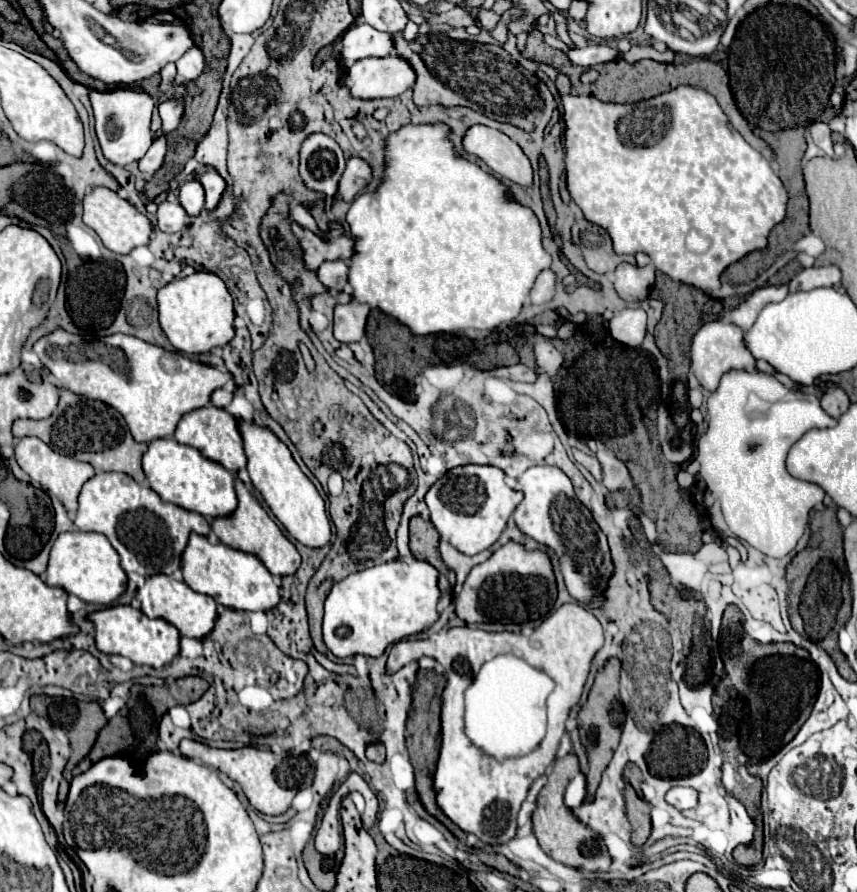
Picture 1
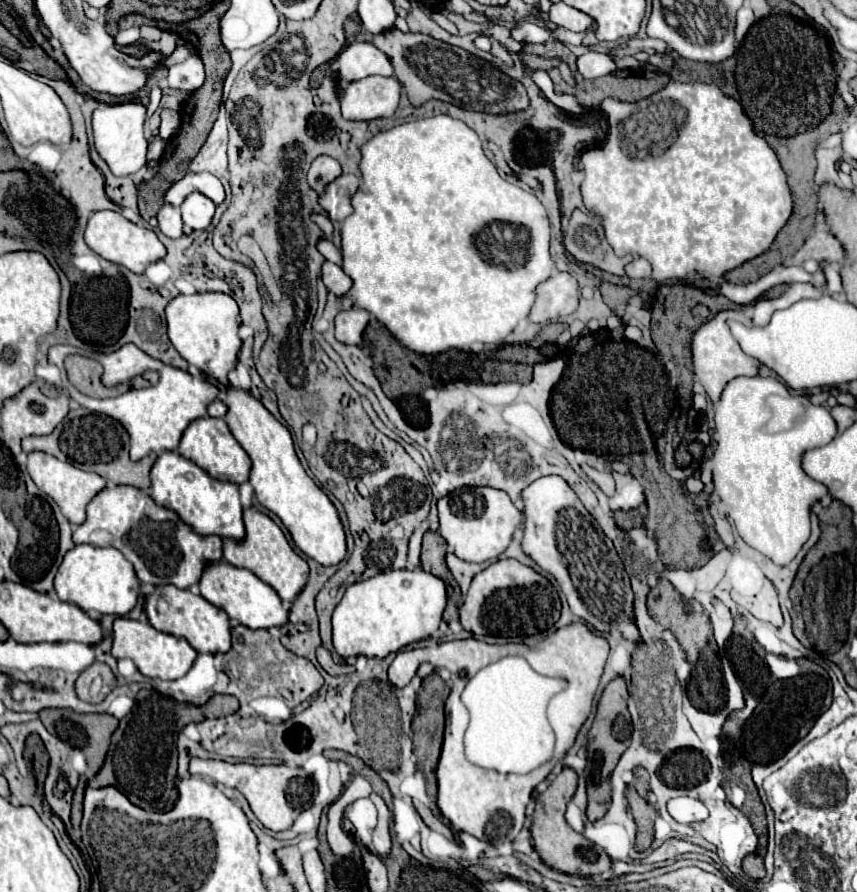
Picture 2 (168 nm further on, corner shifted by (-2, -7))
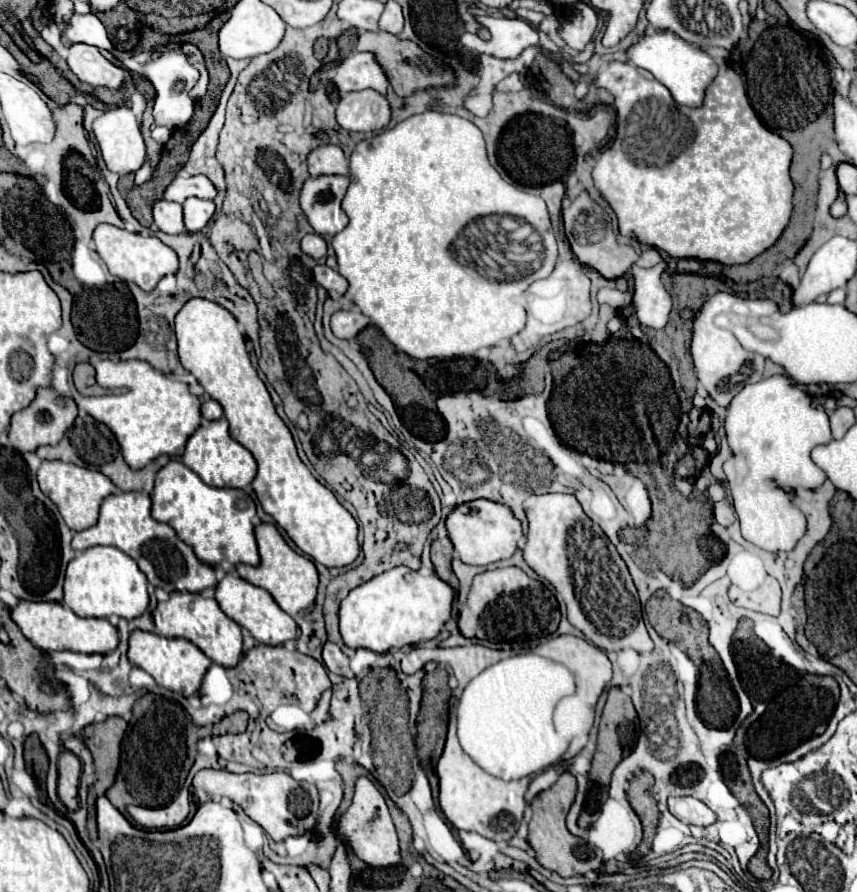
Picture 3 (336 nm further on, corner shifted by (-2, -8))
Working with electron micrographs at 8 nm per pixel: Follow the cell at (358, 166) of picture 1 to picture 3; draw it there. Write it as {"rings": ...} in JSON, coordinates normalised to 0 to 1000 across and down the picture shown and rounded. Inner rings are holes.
{"rings":[[[376,196],[355,205],[350,230],[369,261],[392,263],[406,252],[406,243],[397,232],[406,207],[408,198],[404,196]]]}

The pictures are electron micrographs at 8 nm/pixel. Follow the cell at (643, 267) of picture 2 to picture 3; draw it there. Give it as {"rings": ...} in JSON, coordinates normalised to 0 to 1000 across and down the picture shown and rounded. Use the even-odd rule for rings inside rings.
{"rings":[[[754,279],[754,281],[744,288],[742,297],[744,297],[744,299],[756,302],[756,299],[763,299],[765,295],[770,295],[770,293],[772,293],[772,288],[770,288],[770,284],[768,284],[765,279]]]}

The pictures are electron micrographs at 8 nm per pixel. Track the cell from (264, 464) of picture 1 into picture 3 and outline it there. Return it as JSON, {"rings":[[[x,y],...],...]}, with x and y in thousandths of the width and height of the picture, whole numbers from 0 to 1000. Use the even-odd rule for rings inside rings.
{"rings":[[[222,335],[208,349],[203,360],[208,398],[238,438],[259,454],[268,474],[268,488],[285,499],[301,519],[294,548],[306,571],[334,595],[334,600],[364,629],[378,636],[404,636],[418,624],[418,589],[413,580],[394,564],[390,553],[378,546],[350,517],[338,481],[324,467],[315,441],[301,425],[287,393],[275,355],[243,335]]]}

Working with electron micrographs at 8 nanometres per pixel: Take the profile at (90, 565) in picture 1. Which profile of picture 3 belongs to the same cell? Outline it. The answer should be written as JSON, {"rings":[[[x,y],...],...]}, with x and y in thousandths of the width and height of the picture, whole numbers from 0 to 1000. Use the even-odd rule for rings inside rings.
{"rings":[[[105,613],[89,620],[79,631],[75,649],[75,676],[93,692],[138,689],[156,694],[173,680],[173,651],[159,629],[135,613]]]}

